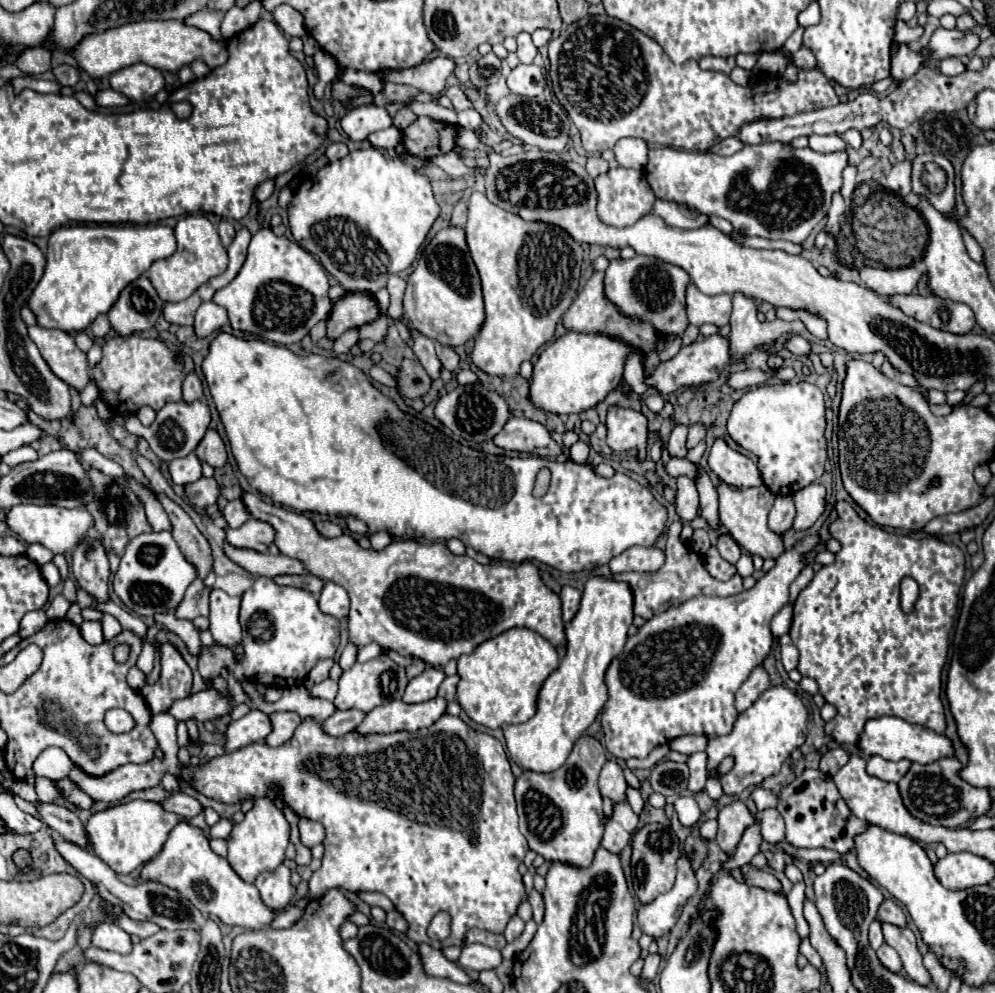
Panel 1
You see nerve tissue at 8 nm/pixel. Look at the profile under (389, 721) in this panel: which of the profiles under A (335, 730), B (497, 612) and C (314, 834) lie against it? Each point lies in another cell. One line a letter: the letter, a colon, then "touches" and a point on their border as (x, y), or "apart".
A: touches (360, 722)
B: apart
C: apart

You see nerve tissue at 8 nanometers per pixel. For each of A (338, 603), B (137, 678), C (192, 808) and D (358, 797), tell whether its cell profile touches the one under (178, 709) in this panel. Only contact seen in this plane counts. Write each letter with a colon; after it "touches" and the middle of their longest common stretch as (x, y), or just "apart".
A: touches (324, 612)
B: apart
C: apart
D: touches (172, 716)

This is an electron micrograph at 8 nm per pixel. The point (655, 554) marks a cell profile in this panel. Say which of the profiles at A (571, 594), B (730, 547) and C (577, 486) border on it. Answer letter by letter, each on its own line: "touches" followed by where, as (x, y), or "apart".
A: apart
B: apart
C: touches (628, 548)

